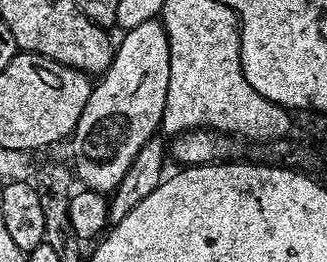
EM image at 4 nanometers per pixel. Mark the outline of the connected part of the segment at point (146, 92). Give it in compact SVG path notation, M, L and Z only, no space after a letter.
M157 17L137 25L122 36L124 36L122 40L117 40L110 68L103 71L97 82L91 86L88 105L84 105L84 113L80 113L80 121L74 126L72 136L72 144L74 143L75 149L78 150L78 156L74 159L75 164L73 163L77 182L83 188L103 193L112 193L118 188L132 161L136 161L140 149L144 149L147 141L159 134L164 105L168 101L170 46L168 33L161 18Z

